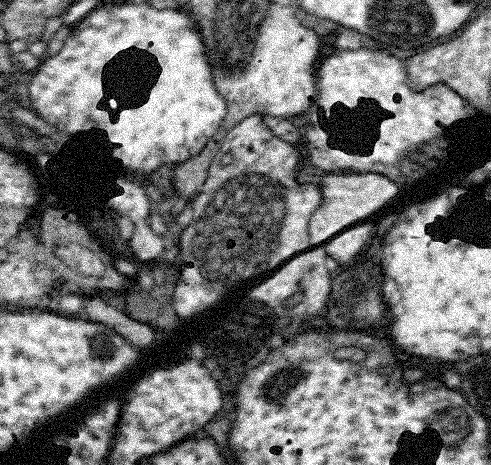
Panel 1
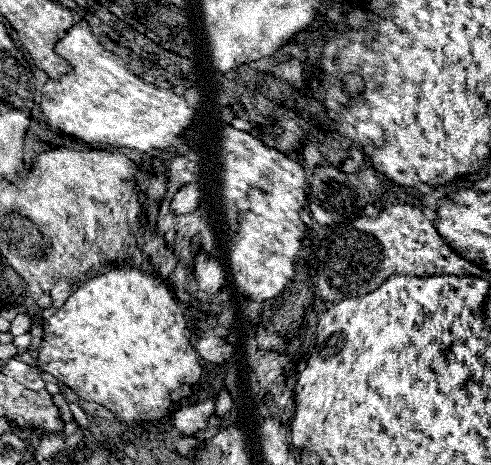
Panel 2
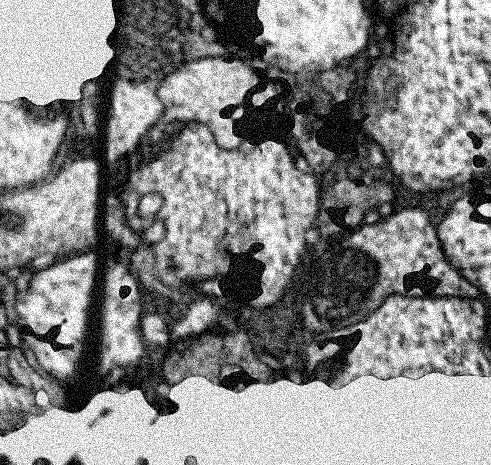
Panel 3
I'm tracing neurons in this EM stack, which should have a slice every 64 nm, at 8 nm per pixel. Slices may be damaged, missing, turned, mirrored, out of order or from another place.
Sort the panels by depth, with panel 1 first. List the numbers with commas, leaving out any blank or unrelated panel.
1, 2, 3

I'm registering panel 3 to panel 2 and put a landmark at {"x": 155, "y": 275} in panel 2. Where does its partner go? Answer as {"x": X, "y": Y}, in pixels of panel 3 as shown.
{"x": 117, "y": 259}

